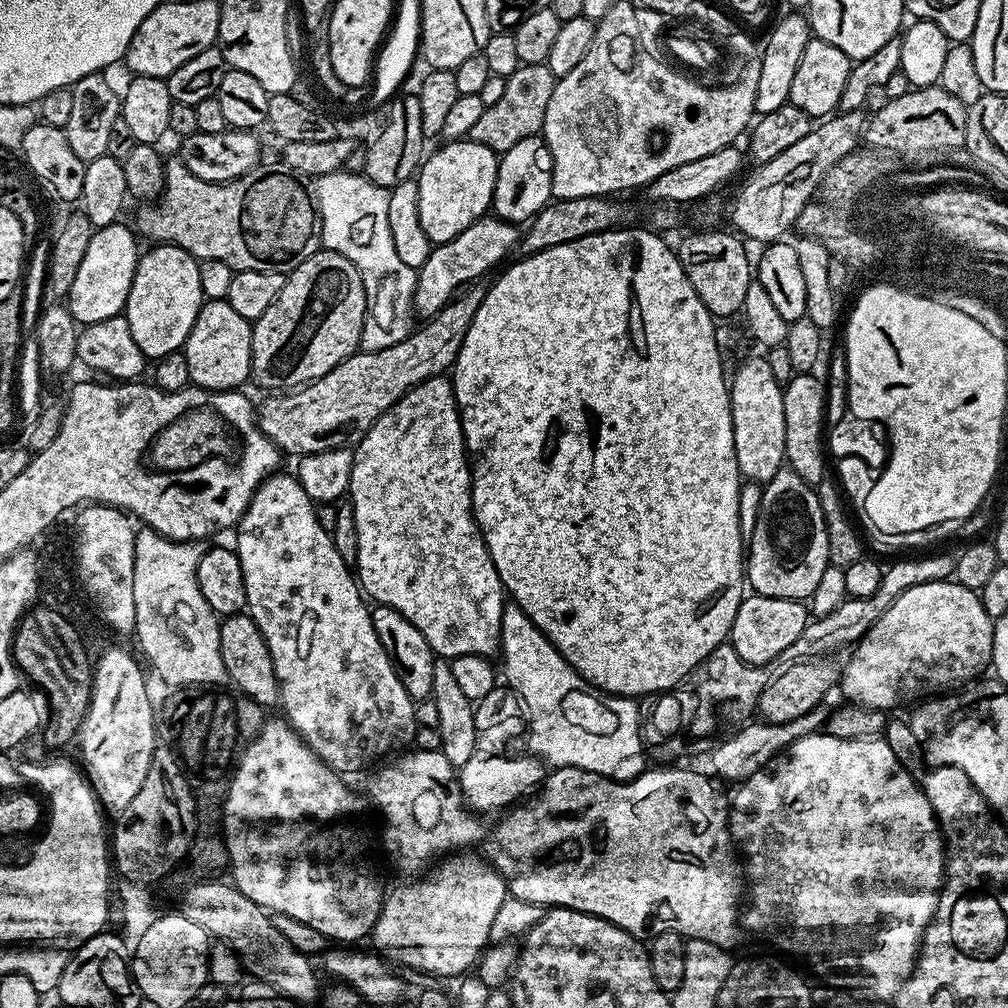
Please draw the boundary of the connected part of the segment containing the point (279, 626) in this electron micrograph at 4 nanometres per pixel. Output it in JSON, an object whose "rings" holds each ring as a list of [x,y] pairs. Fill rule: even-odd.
{"rings":[[[284,470],[277,471],[266,477],[256,487],[252,501],[248,503],[244,516],[234,529],[234,535],[236,535],[234,550],[242,562],[242,578],[246,582],[246,602],[248,603],[246,611],[258,626],[258,630],[270,650],[272,669],[280,687],[278,704],[279,707],[284,707],[283,719],[287,720],[288,725],[308,743],[310,750],[314,750],[314,754],[318,754],[318,758],[322,758],[322,762],[326,762],[326,766],[330,766],[341,774],[347,774],[347,772],[360,772],[363,768],[370,767],[379,756],[389,755],[388,757],[391,757],[393,754],[407,749],[413,743],[418,727],[418,720],[416,720],[418,704],[417,701],[410,698],[410,694],[406,694],[406,686],[402,686],[402,682],[398,682],[398,674],[394,670],[392,660],[386,654],[386,650],[374,630],[369,605],[364,605],[365,593],[362,591],[357,577],[350,571],[349,564],[344,561],[342,554],[338,554],[332,541],[332,533],[322,530],[318,524],[316,507],[317,505],[306,494],[306,490],[302,490],[300,481],[296,479],[295,475],[288,473],[287,476]]]}

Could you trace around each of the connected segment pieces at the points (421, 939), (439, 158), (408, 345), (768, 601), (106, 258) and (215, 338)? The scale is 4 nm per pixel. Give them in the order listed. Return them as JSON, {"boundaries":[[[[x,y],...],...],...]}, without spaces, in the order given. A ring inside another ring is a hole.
{"boundaries":[[[[460,852],[446,859],[443,859],[442,863],[430,876],[425,875],[422,881],[419,880],[410,882],[408,886],[396,889],[385,897],[382,910],[379,912],[378,922],[375,923],[372,929],[371,939],[375,946],[378,947],[377,951],[382,953],[387,959],[396,960],[399,965],[410,966],[421,972],[430,973],[437,977],[443,978],[443,976],[462,976],[465,975],[478,961],[481,952],[489,945],[490,942],[490,930],[492,924],[498,913],[498,910],[502,907],[502,904],[508,897],[508,885],[506,884],[504,877],[492,867],[489,861],[486,861],[479,853],[475,852]]],[[[452,138],[449,144],[442,145],[430,156],[420,164],[415,182],[418,186],[418,218],[422,221],[422,230],[426,230],[426,238],[431,240],[433,245],[437,245],[450,242],[450,238],[458,238],[458,234],[462,234],[466,226],[473,224],[491,209],[494,182],[500,162],[498,153],[490,150],[490,146],[482,146],[478,142],[463,138]]],[[[480,286],[465,287],[402,342],[375,350],[358,350],[334,366],[330,374],[311,384],[265,395],[268,397],[258,404],[262,434],[266,434],[281,453],[288,455],[289,452],[292,458],[359,444],[376,419],[393,408],[411,388],[431,376],[445,375],[455,365],[458,350],[462,350],[462,342],[466,342],[466,330],[470,330],[470,322],[474,322],[474,314],[478,314],[478,306],[482,306],[485,289],[476,287]]],[[[745,595],[738,606],[738,614],[734,614],[734,622],[730,633],[731,651],[736,659],[743,660],[745,665],[768,664],[776,660],[787,648],[796,644],[796,639],[805,635],[810,623],[807,603],[786,598],[770,598],[769,596]]],[[[117,222],[93,231],[90,246],[86,246],[86,255],[82,257],[82,266],[78,266],[78,274],[74,274],[74,286],[70,286],[66,297],[68,312],[77,325],[102,322],[123,313],[130,286],[134,282],[138,259],[138,236],[129,225],[128,228],[124,222]]],[[[208,300],[200,308],[182,351],[186,358],[186,366],[190,366],[190,381],[195,387],[215,392],[239,389],[244,386],[240,384],[249,383],[252,375],[252,324],[246,318],[242,318],[242,314],[237,314],[234,306],[230,306],[227,300]]]]}

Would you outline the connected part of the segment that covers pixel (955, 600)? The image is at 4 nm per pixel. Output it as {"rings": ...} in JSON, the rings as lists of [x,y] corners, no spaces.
{"rings":[[[951,579],[910,586],[910,590],[903,592],[888,607],[886,614],[882,614],[882,618],[870,626],[865,636],[855,641],[851,649],[852,657],[848,665],[845,663],[842,668],[839,691],[844,691],[843,699],[853,704],[892,710],[899,700],[915,701],[917,698],[928,698],[933,694],[955,690],[977,679],[983,673],[980,671],[991,665],[993,627],[994,621],[990,614],[986,614],[986,606],[982,606],[979,595],[966,586]]]}

